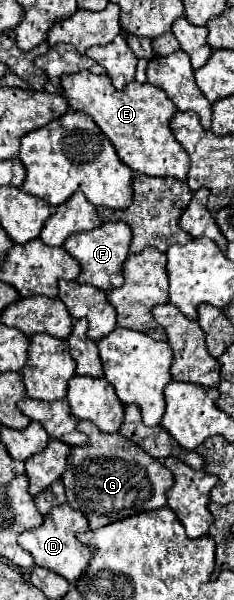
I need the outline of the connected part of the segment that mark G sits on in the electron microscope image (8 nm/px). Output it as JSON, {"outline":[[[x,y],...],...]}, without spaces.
{"outline":[[[81,420],[77,428],[89,436],[89,442],[69,450],[69,466],[61,480],[65,484],[67,504],[85,514],[91,530],[139,512],[167,506],[165,492],[173,486],[173,474],[169,474],[159,460],[145,454],[141,446],[119,432],[105,434],[97,430],[97,426],[89,420]]]}

